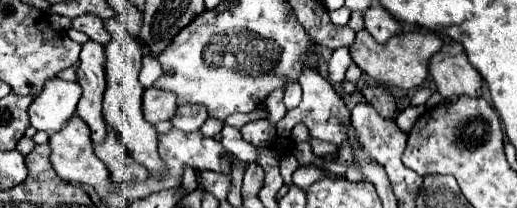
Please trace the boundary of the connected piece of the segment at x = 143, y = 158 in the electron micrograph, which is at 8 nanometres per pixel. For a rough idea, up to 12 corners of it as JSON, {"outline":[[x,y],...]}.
{"outline":[[105,22],[103,116],[149,174],[163,176],[159,134],[143,118],[141,48]]}

